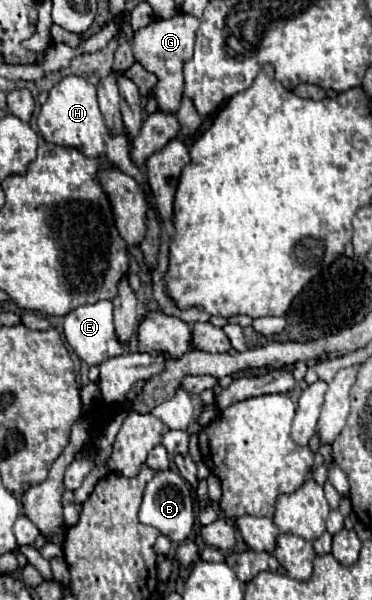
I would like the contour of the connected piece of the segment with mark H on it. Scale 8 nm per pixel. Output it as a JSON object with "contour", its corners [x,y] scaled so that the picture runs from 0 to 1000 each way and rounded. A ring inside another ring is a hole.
{"contour":[[[177,127],[129,153],[129,167],[113,177],[108,193],[102,193],[102,213],[124,237],[140,237],[156,243],[215,247],[231,260],[285,260],[301,273],[312,273],[333,290],[355,293],[371,307],[392,307],[392,287],[376,283],[349,267],[349,247],[344,247],[339,227],[301,230],[290,223],[280,197],[263,183],[258,143],[242,140],[231,130]]]}

